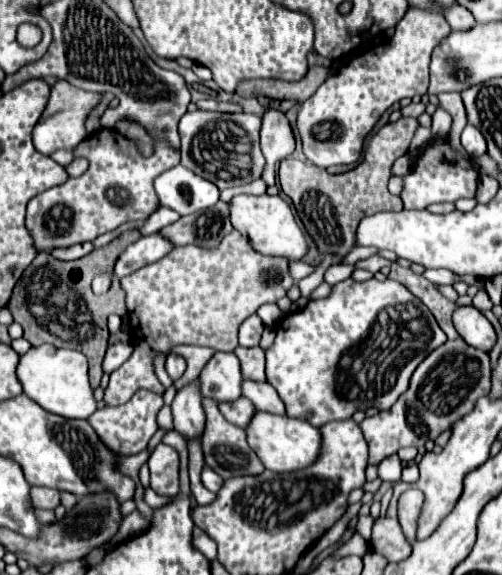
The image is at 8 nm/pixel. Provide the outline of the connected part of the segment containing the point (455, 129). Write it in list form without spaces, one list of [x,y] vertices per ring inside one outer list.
[[[448,92],[448,94],[440,94],[438,100],[440,100],[440,106],[442,106],[446,112],[450,112],[450,116],[452,116],[452,120],[454,120],[450,132],[454,134],[454,144],[456,144],[458,148],[462,148],[462,146],[460,146],[460,132],[462,132],[464,126],[468,124],[462,98],[460,98],[460,94],[456,94],[456,92]]]

